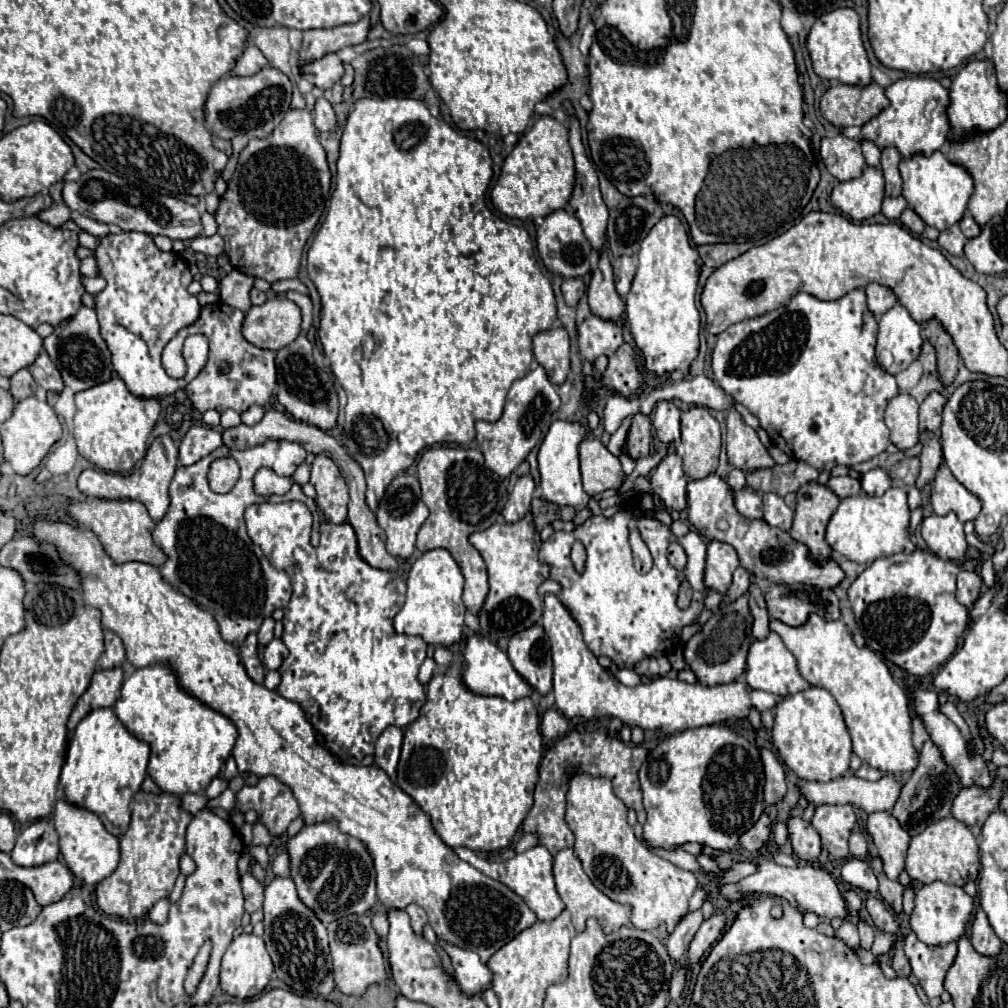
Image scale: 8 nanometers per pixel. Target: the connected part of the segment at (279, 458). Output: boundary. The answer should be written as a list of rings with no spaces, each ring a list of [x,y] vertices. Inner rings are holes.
[[[266,440],[264,444],[258,444],[254,448],[246,448],[246,450],[230,450],[226,446],[220,446],[216,448],[214,452],[210,452],[208,456],[204,456],[202,460],[198,460],[196,464],[192,466],[178,466],[176,468],[176,474],[170,482],[170,508],[166,512],[166,516],[156,524],[152,536],[154,536],[154,542],[166,552],[168,560],[166,564],[160,568],[162,572],[162,578],[166,582],[170,582],[178,592],[186,594],[186,596],[192,596],[190,600],[194,600],[200,608],[208,610],[218,626],[220,626],[220,634],[226,642],[234,644],[236,648],[240,648],[246,640],[248,634],[252,632],[258,632],[260,624],[264,622],[264,618],[272,616],[272,612],[276,608],[284,608],[288,602],[290,602],[290,596],[292,596],[292,580],[290,580],[290,574],[286,570],[276,570],[272,568],[272,564],[268,562],[268,558],[264,556],[264,552],[246,536],[246,526],[244,526],[244,510],[250,506],[250,504],[260,504],[260,502],[286,502],[286,500],[298,500],[298,502],[304,502],[312,516],[314,516],[314,538],[318,538],[318,510],[316,510],[316,504],[314,500],[306,498],[300,484],[292,484],[292,488],[278,496],[278,494],[270,494],[270,496],[260,496],[254,492],[254,474],[266,466],[266,468],[272,468],[278,476],[292,476],[294,470],[306,460],[306,450],[298,444],[298,442],[288,442],[288,440]],[[220,456],[232,456],[238,460],[240,464],[240,480],[236,482],[236,486],[226,492],[226,494],[216,494],[210,490],[208,486],[208,466],[214,458],[220,458]]]

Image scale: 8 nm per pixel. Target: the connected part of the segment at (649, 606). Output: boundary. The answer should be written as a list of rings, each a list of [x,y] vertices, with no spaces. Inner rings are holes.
[[[616,512],[616,516],[612,516],[612,518],[606,518],[602,515],[592,516],[586,522],[577,525],[572,532],[554,532],[542,544],[542,550],[540,550],[540,562],[550,564],[550,568],[552,568],[550,578],[562,584],[560,600],[570,608],[572,616],[578,620],[578,624],[582,628],[582,634],[584,634],[584,640],[586,640],[586,646],[596,656],[608,656],[620,668],[624,668],[624,666],[632,668],[634,662],[652,656],[664,640],[670,640],[672,636],[678,636],[684,626],[694,624],[698,620],[702,608],[704,608],[702,598],[704,598],[704,590],[706,590],[702,578],[704,578],[707,544],[700,534],[695,530],[690,530],[686,534],[688,543],[682,544],[682,546],[684,546],[686,556],[688,556],[688,566],[686,566],[684,572],[678,572],[674,566],[670,566],[670,562],[666,558],[668,544],[674,540],[674,534],[670,532],[670,528],[666,528],[656,518],[648,518],[648,516],[636,518],[634,524],[640,530],[640,536],[646,542],[646,546],[648,546],[648,550],[654,558],[654,566],[648,574],[638,574],[636,568],[634,568],[632,550],[628,548],[628,512]],[[575,541],[582,542],[584,548],[586,548],[586,566],[584,566],[582,574],[578,574],[574,570],[574,564],[572,564],[570,558],[571,547]],[[682,578],[686,578],[692,584],[692,592],[694,592],[690,608],[686,608],[686,610],[680,610],[676,606],[676,592],[678,592],[678,586],[680,586]]]

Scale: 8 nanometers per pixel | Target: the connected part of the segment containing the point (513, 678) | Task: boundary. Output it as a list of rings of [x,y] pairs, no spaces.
[[[472,636],[466,644],[466,652],[464,652],[464,684],[482,696],[502,696],[510,702],[520,700],[524,696],[530,696],[534,690],[530,688],[530,684],[526,684],[526,680],[522,680],[522,676],[514,670],[514,666],[510,664],[506,652],[502,652],[496,644],[492,644],[486,636]]]

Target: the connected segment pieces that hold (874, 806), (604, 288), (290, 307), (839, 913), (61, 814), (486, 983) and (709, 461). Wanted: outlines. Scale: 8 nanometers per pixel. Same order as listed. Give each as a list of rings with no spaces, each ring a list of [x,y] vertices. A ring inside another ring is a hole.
[[[844,774],[836,780],[826,782],[826,784],[800,780],[798,786],[800,786],[800,792],[804,792],[806,798],[816,806],[820,806],[820,804],[854,804],[870,814],[870,812],[878,812],[878,810],[890,810],[896,804],[898,794],[900,794],[900,786],[902,786],[902,778],[894,776],[894,774],[886,774],[884,778],[880,778],[876,782],[868,782],[868,780],[862,780],[854,774]]]
[[[602,248],[598,264],[592,272],[592,280],[588,286],[588,302],[596,316],[604,320],[620,320],[624,312],[624,300],[618,296],[612,278],[612,264],[608,258],[608,248]]]
[[[276,296],[260,306],[252,306],[246,312],[242,334],[258,348],[280,350],[296,340],[300,322],[300,308],[288,298]]]
[[[760,862],[758,872],[752,876],[742,878],[736,884],[724,884],[722,886],[722,896],[728,900],[740,900],[746,894],[772,894],[772,896],[782,896],[790,902],[790,906],[798,908],[798,912],[814,912],[820,918],[840,918],[846,920],[850,918],[850,910],[846,906],[846,900],[840,896],[840,890],[834,882],[834,878],[818,868],[818,866],[794,866],[786,868],[776,862]]]
[[[60,798],[54,808],[54,826],[60,836],[60,852],[78,880],[82,880],[84,884],[98,884],[114,872],[120,858],[118,838],[104,828],[104,824],[94,812],[70,804],[66,798]]]
[[[438,938],[438,944],[450,956],[452,968],[454,968],[454,978],[458,980],[460,988],[466,994],[480,994],[484,988],[490,988],[492,974],[490,974],[488,966],[480,962],[476,952],[458,948],[458,946],[442,940],[442,938]]]
[[[690,408],[682,414],[680,456],[690,478],[706,478],[716,472],[720,456],[720,424],[708,408]]]

